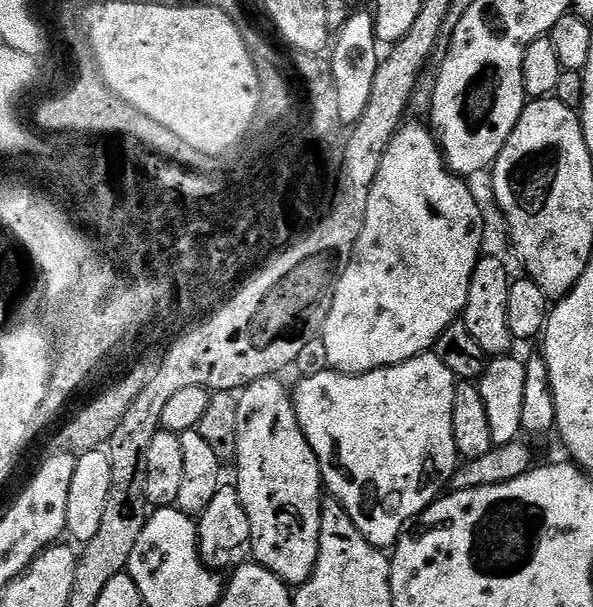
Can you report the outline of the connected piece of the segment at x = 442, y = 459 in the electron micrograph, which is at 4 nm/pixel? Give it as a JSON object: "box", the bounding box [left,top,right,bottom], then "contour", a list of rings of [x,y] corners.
{"box":[292,351,458,550],"contour":[[[429,351],[385,369],[353,374],[329,371],[300,377],[296,389],[294,385],[292,406],[320,464],[323,488],[342,503],[350,519],[354,519],[354,527],[375,549],[391,550],[402,536],[403,525],[415,522],[431,507],[456,474],[458,454],[452,412],[457,380],[450,367]]]}

